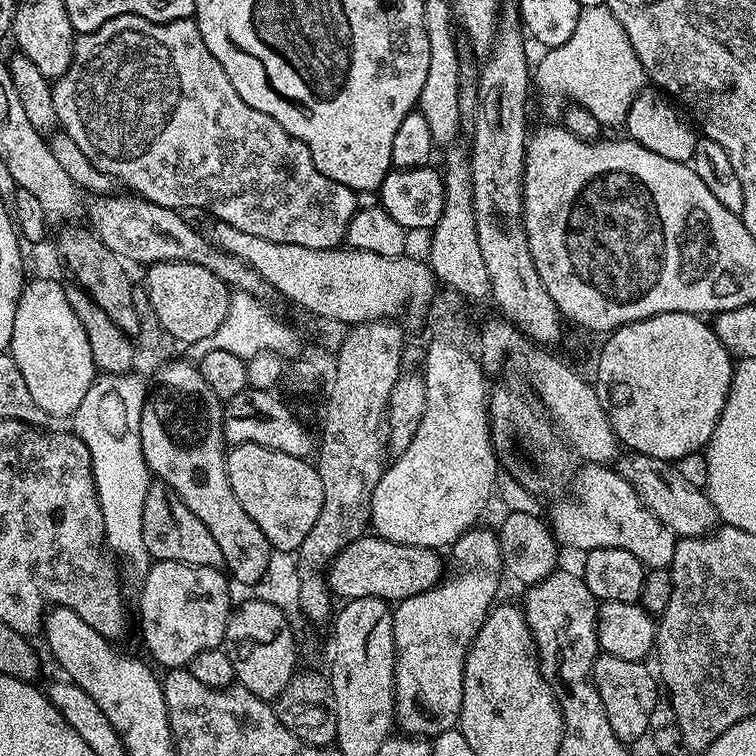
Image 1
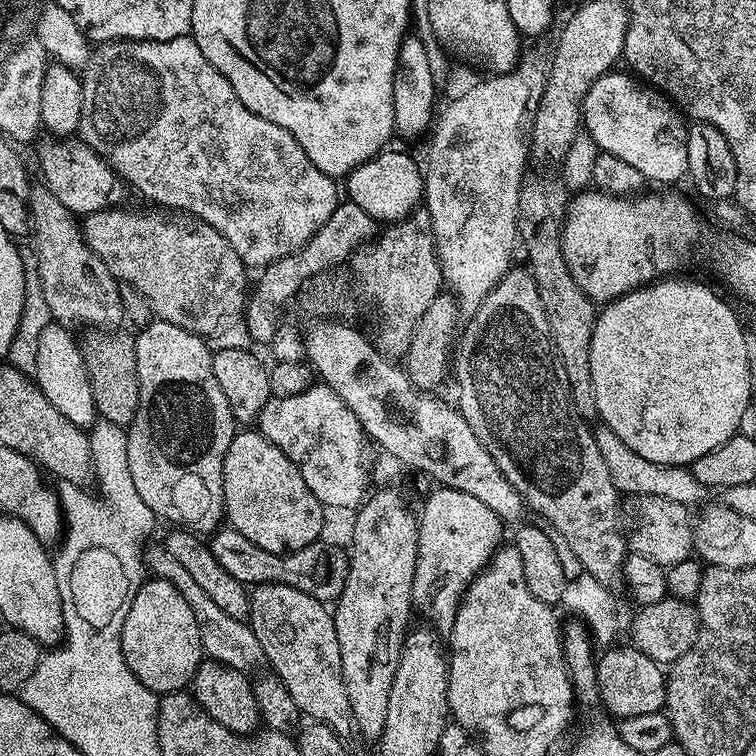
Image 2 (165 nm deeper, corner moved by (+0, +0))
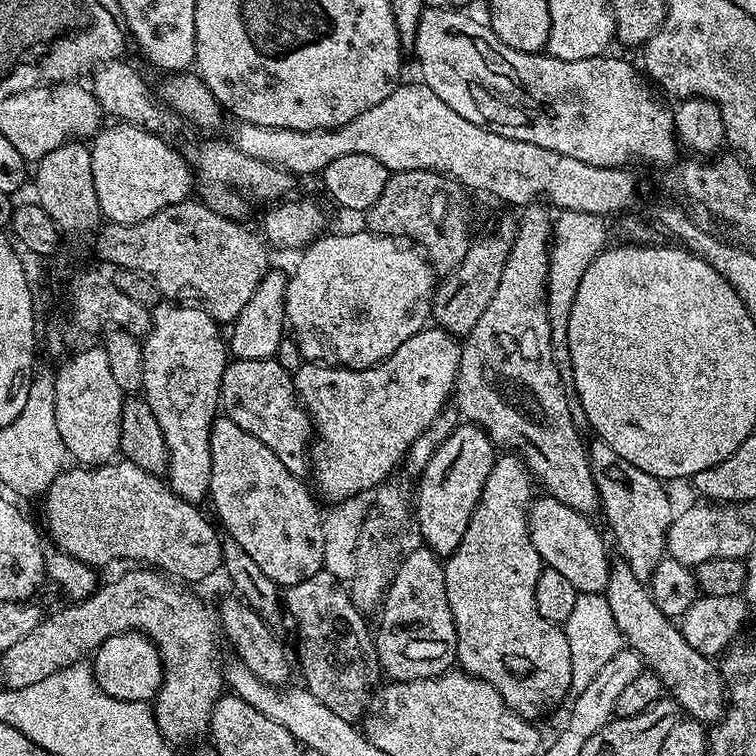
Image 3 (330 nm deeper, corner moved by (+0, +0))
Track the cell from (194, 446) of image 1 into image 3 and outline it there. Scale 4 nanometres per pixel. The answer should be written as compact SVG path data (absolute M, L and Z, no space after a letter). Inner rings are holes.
M160 302L151 309L150 327L142 340L144 361L142 362L142 398L154 410L154 418L162 430L162 438L168 451L166 483L177 496L189 503L199 505L200 499L208 496L210 486L210 434L212 424L218 418L220 383L224 365L230 356L226 351L226 340L220 337L221 325L202 309L179 302Z

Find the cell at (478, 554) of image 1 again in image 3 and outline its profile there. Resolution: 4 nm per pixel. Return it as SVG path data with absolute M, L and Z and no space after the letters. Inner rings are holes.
M460 422L426 462L424 473L418 477L416 500L414 496L414 520L416 516L421 541L437 556L447 558L462 540L497 455L497 445L478 425Z

